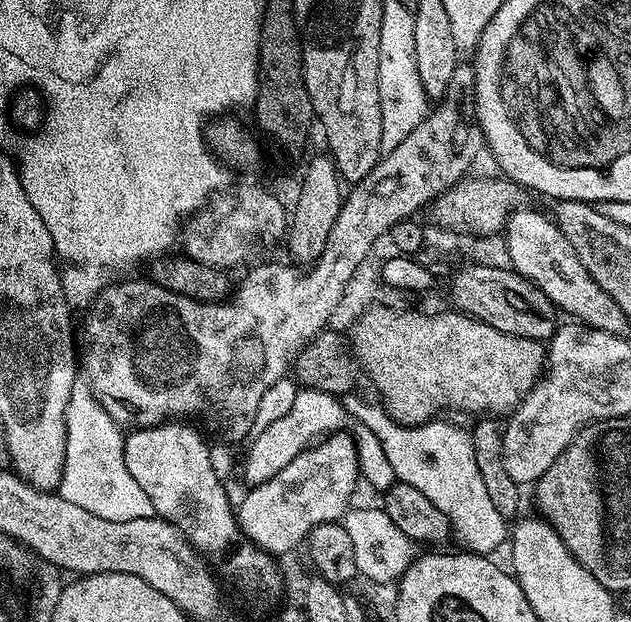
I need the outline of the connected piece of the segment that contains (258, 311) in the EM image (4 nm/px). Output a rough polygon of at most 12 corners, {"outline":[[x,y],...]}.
{"outline":[[448,95],[344,196],[306,271],[229,299],[150,279],[89,306],[81,373],[121,427],[243,437],[375,237],[476,160]]}

